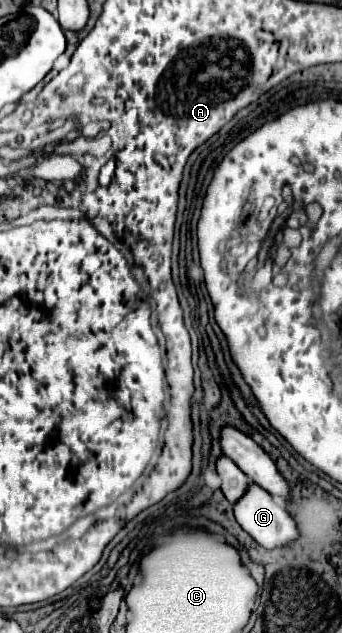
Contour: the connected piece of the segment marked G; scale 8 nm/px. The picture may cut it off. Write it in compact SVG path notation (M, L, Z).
M252 482L252 486L248 486L248 494L244 494L244 498L240 498L240 502L234 504L234 516L236 522L264 548L272 550L276 546L284 546L288 542L292 542L294 538L298 538L298 530L296 530L296 522L294 518L286 512L286 508L272 496L268 494L264 488L256 486Z

